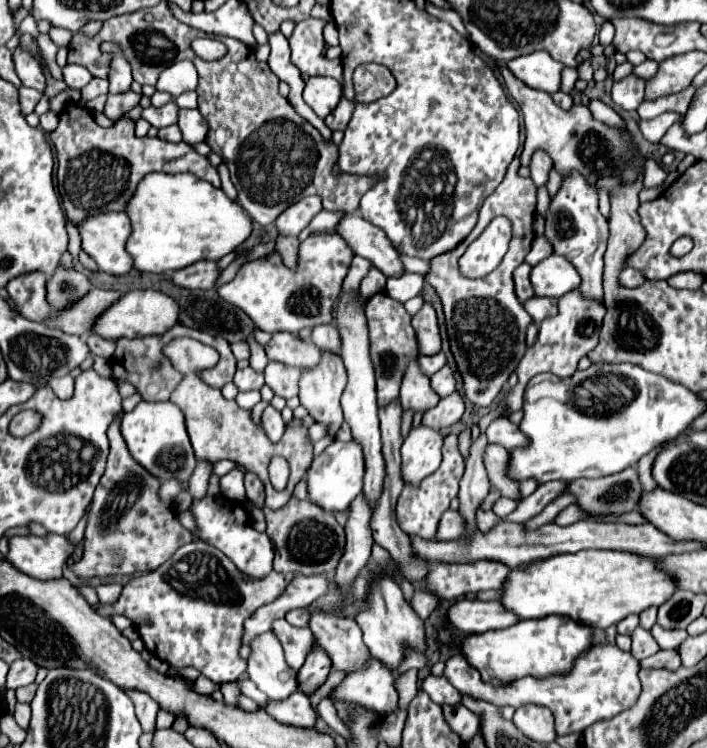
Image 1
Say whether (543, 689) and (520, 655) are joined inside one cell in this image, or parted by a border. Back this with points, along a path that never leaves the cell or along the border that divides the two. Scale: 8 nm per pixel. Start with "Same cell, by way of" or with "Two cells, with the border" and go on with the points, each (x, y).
Two cells, with the border (493, 685), (506, 686), (511, 684), (511, 682), (516, 682), (526, 677), (545, 679), (549, 676), (565, 675), (572, 670), (572, 665), (575, 665)

